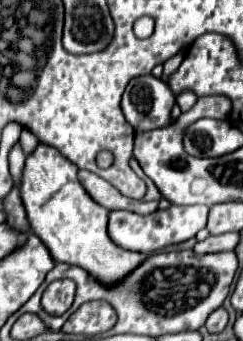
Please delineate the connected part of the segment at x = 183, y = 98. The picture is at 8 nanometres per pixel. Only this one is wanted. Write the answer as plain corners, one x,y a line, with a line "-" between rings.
183,91
176,97
176,103
182,110
182,113
190,110
195,105
195,101
197,101
197,97
193,95
192,91

